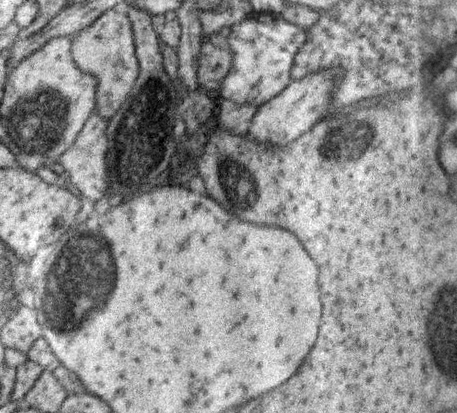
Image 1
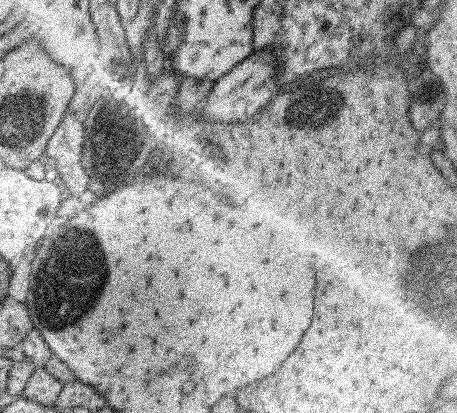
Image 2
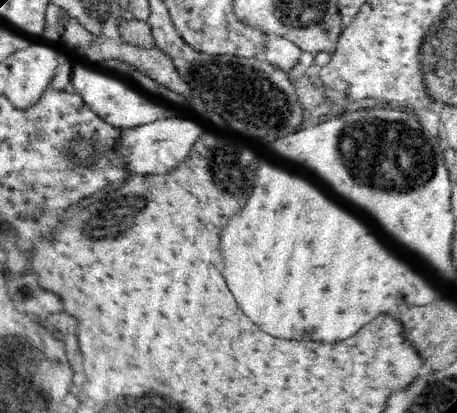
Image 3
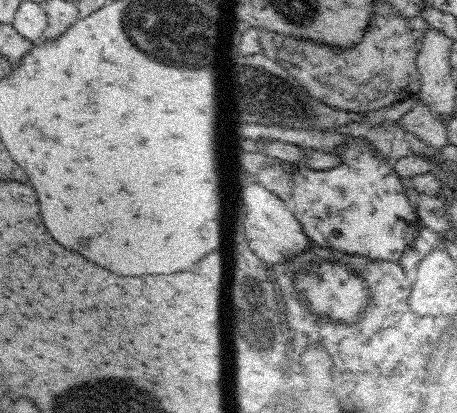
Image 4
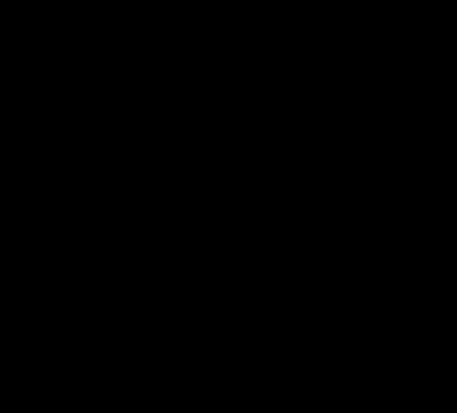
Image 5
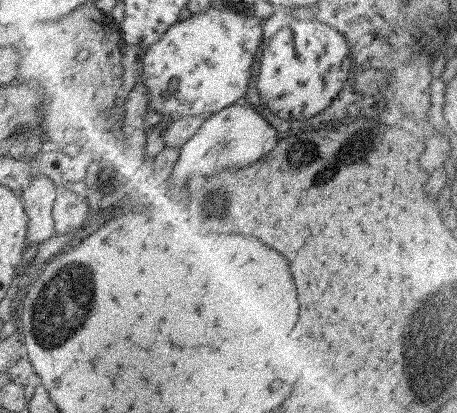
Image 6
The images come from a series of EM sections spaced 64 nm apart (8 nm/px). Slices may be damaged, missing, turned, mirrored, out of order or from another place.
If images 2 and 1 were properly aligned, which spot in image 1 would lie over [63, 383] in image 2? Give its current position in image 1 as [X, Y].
[65, 392]

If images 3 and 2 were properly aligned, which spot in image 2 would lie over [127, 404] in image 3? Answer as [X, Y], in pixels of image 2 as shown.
[443, 243]

